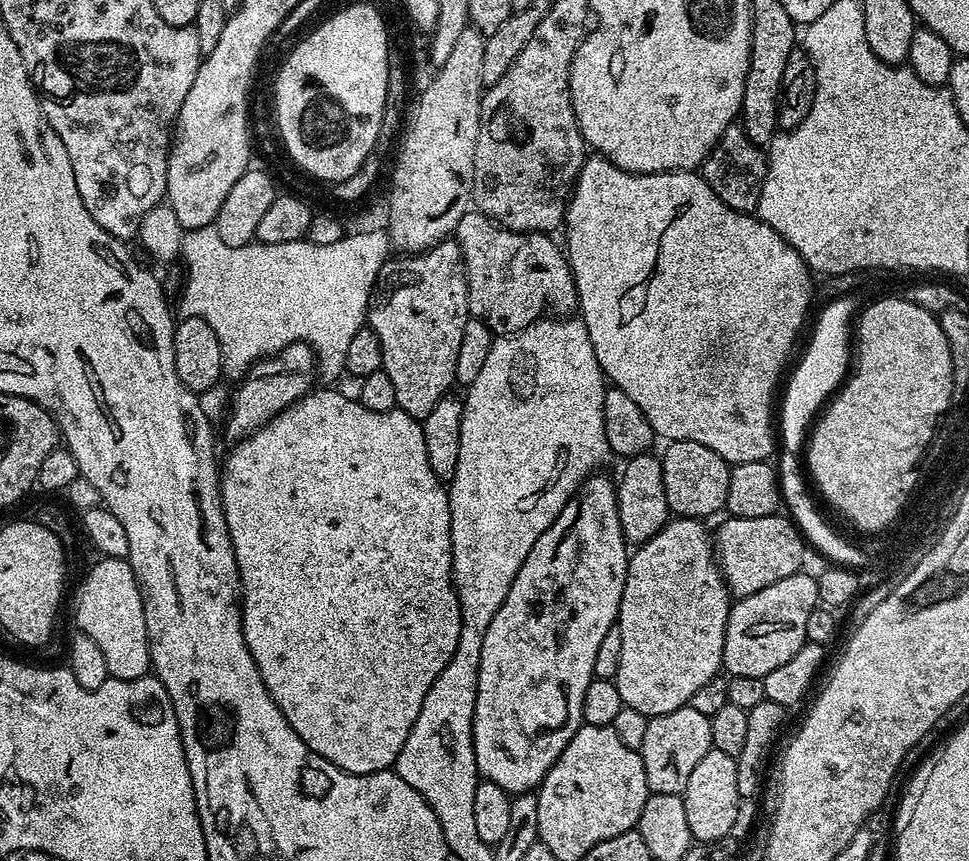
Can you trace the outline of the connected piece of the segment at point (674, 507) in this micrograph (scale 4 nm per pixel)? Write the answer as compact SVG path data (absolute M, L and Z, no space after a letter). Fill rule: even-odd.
M673 440L667 445L668 449L660 456L662 466L662 486L666 486L666 502L668 511L673 517L685 520L703 521L704 516L712 516L715 512L725 511L724 503L726 494L730 490L731 467L710 446L702 446L702 442L690 442L689 440Z

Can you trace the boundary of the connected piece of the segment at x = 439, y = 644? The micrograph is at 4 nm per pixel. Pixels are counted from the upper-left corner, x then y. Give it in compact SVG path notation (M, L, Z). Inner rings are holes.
M320 387L306 393L298 402L294 402L286 410L282 410L273 420L263 424L257 432L251 432L243 440L237 440L231 445L232 453L225 460L223 457L222 460L220 501L224 507L226 526L230 534L230 542L234 546L234 558L238 562L240 571L246 646L258 666L258 674L262 674L262 682L266 686L270 698L274 698L274 702L282 710L286 722L290 722L290 726L294 726L294 734L298 734L298 738L302 738L302 742L306 742L306 746L310 746L310 750L314 750L314 754L326 758L326 762L338 766L344 772L361 776L371 772L386 772L395 765L398 754L402 750L402 742L406 742L406 734L410 734L410 726L414 726L414 722L418 718L418 710L422 710L422 702L426 702L426 694L430 691L430 686L434 686L434 678L438 678L438 674L442 674L442 670L446 670L446 662L450 662L450 658L454 658L454 646L458 646L462 618L460 617L460 603L456 597L456 587L452 585L452 539L450 538L452 511L445 481L439 480L434 474L434 470L430 470L430 458L426 458L426 438L421 421L415 420L410 414L399 410L371 412L366 410L366 406L360 404L359 399L352 397L351 400L350 397L335 392L332 389L335 387Z

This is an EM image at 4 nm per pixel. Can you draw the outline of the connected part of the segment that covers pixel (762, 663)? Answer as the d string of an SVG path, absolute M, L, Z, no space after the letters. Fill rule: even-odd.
M801 570L790 574L790 578L782 578L782 582L774 582L772 585L758 590L758 594L739 597L739 599L729 607L728 621L726 622L726 638L724 639L724 662L722 665L723 671L727 673L728 676L759 676L762 678L766 674L770 674L770 670L776 669L777 666L783 666L785 662L790 662L790 658L794 658L794 654L798 654L798 650L802 650L802 646L808 639L808 635L806 634L806 622L809 620L812 611L820 604L816 576L812 574L807 576L806 573L807 571Z

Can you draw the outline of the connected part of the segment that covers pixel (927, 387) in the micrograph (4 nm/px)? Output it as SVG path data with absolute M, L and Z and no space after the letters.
M899 295L896 296L876 300L859 313L858 323L854 328L854 367L835 395L828 400L823 411L819 413L806 441L806 468L810 473L811 483L813 485L816 483L816 488L824 495L825 501L844 506L852 519L857 520L864 528L883 526L888 520L892 520L894 506L899 506L902 490L910 483L910 466L916 461L916 452L924 448L926 433L932 429L932 415L942 407L943 400L951 400L948 396L948 350L950 346L946 342L946 334L942 334L939 319L933 313L922 310L922 306L914 306L914 302L903 299Z

